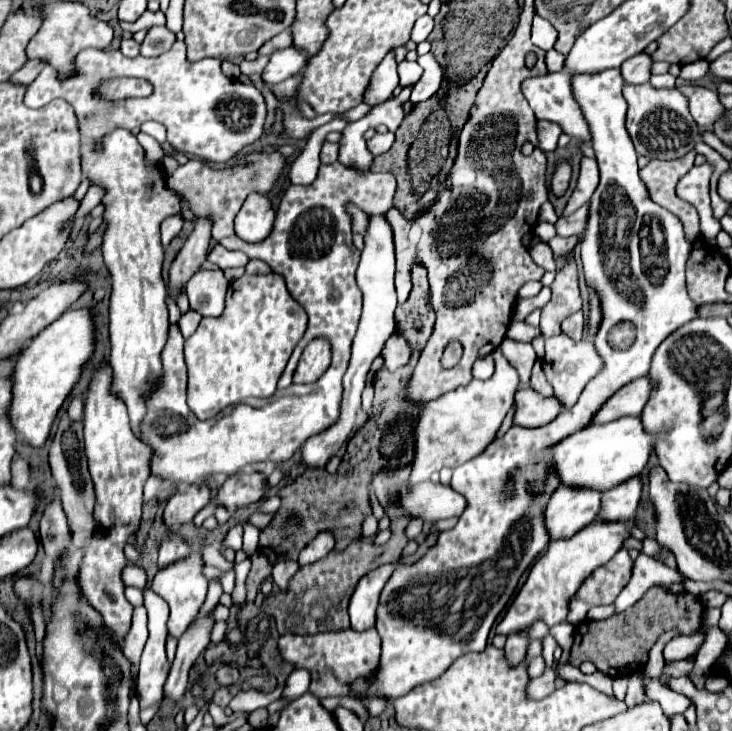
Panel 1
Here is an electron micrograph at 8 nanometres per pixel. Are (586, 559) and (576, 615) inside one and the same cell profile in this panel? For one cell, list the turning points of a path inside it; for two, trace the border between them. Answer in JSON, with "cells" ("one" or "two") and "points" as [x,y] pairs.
{"cells":"two","points":[[566,622],[570,613],[570,600],[574,598],[584,580],[590,577],[596,568],[607,564],[614,557],[614,554],[623,547]]}

